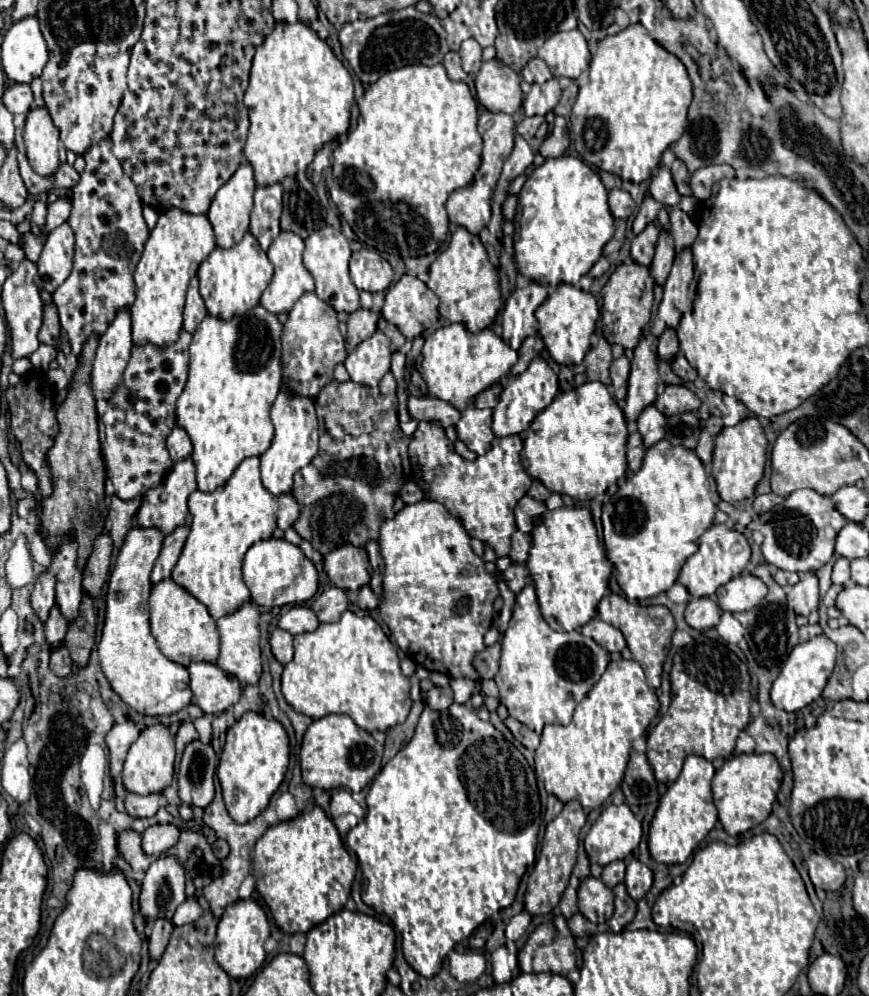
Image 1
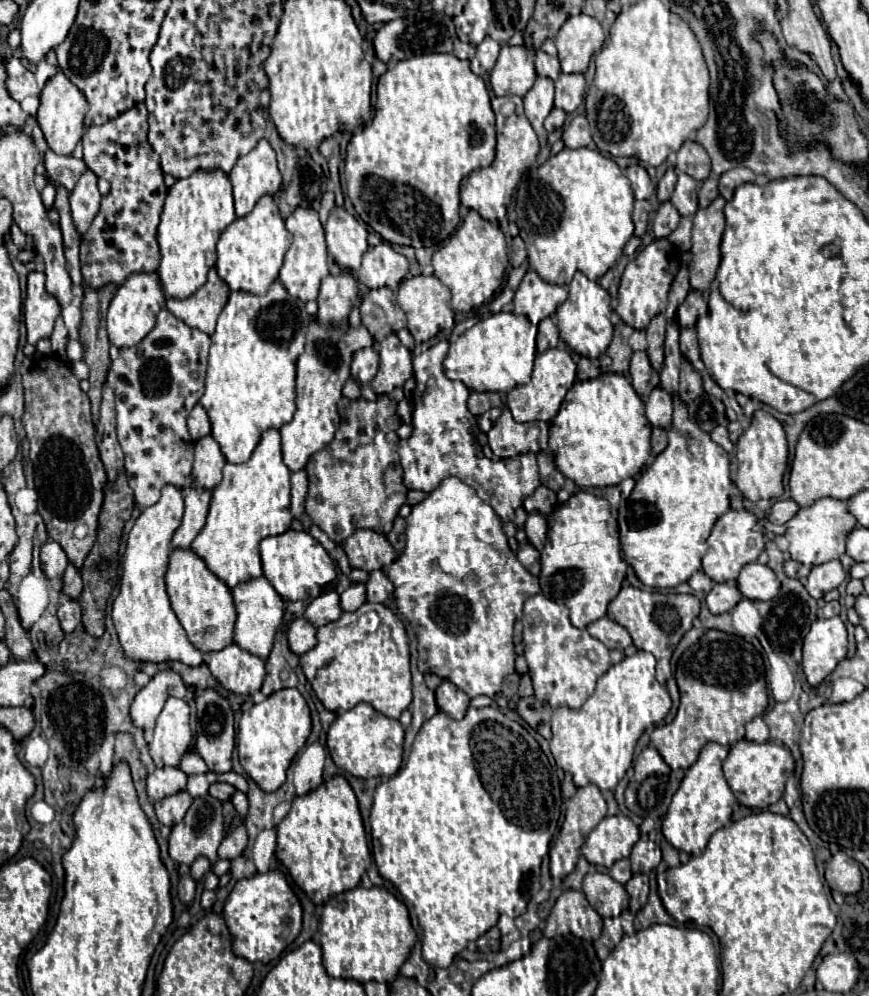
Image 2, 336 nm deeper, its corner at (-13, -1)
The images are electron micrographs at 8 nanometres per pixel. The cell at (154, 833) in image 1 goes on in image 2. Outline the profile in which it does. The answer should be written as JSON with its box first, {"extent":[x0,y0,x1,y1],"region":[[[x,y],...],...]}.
{"extent":[155,791,191,827],"region":[[[181,791],[181,795],[171,795],[169,799],[157,801],[155,803],[155,813],[161,825],[165,827],[175,827],[177,823],[181,823],[181,819],[185,817],[189,805],[191,805],[191,797],[187,791]]]}

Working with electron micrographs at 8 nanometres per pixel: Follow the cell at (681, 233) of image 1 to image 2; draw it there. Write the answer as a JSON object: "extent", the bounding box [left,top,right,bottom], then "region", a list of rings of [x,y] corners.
{"extent":[699,177,717,209],"region":[[[709,177],[705,183],[701,183],[699,189],[699,209],[707,209],[711,205],[711,201],[717,199],[717,179]]]}

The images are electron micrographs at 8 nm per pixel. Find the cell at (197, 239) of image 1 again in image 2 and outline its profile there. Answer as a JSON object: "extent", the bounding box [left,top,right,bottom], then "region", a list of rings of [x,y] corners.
{"extent":[157,171,233,299],"region":[[[195,171],[191,177],[175,181],[167,193],[165,209],[157,229],[161,253],[157,275],[161,279],[165,299],[187,299],[205,285],[207,273],[217,259],[215,245],[219,235],[233,221],[233,193],[229,177],[223,171]]]}

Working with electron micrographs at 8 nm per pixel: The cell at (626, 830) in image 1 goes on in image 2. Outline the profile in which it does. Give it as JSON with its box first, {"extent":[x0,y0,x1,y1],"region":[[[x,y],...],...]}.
{"extent":[581,815,639,867],"region":[[[613,815],[589,833],[581,851],[589,863],[611,867],[615,861],[629,857],[637,841],[639,827],[625,815]]]}

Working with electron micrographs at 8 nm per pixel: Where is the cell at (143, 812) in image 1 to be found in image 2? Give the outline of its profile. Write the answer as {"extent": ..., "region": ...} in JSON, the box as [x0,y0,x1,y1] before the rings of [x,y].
{"extent":[147,767,187,801],"region":[[[177,767],[155,769],[147,777],[147,795],[153,801],[161,801],[165,797],[177,795],[185,791],[185,787],[187,787],[187,775]]]}

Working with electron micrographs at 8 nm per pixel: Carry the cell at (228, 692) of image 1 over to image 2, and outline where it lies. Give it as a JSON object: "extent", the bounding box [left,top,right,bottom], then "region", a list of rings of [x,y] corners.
{"extent":[205,643,265,695],"region":[[[235,643],[217,653],[205,653],[205,663],[211,675],[235,695],[253,695],[261,689],[265,679],[265,663],[241,651]]]}

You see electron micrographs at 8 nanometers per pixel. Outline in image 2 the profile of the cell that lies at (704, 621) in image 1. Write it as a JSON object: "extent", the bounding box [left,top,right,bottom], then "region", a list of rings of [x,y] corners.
{"extent":[705,583,741,615],"region":[[[717,583],[709,591],[705,601],[713,615],[723,615],[723,613],[731,611],[741,601],[741,593],[733,583]]]}

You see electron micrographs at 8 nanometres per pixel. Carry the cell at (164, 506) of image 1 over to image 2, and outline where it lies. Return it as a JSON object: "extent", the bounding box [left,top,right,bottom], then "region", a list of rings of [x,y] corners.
{"extent":[193,435,225,491],"region":[[[207,435],[195,443],[195,461],[193,461],[193,487],[213,491],[221,483],[221,469],[225,465],[225,457],[217,441]]]}

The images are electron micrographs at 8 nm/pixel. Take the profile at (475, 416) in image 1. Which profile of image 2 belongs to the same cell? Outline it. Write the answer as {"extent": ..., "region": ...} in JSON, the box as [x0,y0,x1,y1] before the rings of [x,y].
{"extent":[487,409,541,459],"region":[[[503,409],[501,417],[493,423],[491,431],[487,433],[491,451],[493,451],[497,457],[503,457],[503,459],[505,459],[505,457],[515,457],[515,455],[519,455],[519,453],[539,452],[540,446],[538,439],[541,432],[536,425],[537,422],[540,421],[534,423],[515,423],[513,417],[511,417],[511,411],[509,411],[509,409]]]}

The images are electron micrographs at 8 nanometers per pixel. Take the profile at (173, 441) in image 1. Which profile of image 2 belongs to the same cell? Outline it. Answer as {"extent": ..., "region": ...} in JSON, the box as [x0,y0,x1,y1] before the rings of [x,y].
{"extent":[187,405,211,441],"region":[[[195,405],[195,409],[189,413],[187,427],[189,427],[189,433],[191,433],[193,441],[199,441],[201,437],[207,437],[211,433],[209,417],[207,417],[207,413],[201,405]]]}

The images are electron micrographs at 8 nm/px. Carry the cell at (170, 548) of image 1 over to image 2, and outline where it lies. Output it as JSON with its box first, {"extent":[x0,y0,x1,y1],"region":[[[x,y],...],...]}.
{"extent":[171,489,211,549],"region":[[[189,489],[185,495],[185,515],[179,525],[179,529],[173,535],[171,547],[173,549],[189,549],[193,539],[199,535],[199,531],[205,525],[207,509],[209,509],[211,491],[207,489]]]}

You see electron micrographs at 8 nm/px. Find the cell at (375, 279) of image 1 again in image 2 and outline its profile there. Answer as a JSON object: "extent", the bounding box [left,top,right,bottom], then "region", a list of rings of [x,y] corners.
{"extent":[355,243,407,293],"region":[[[379,243],[377,247],[367,249],[361,269],[355,273],[355,277],[363,281],[369,289],[389,287],[393,293],[397,293],[397,287],[407,275],[407,271],[407,259],[401,253],[393,251],[389,243]]]}

